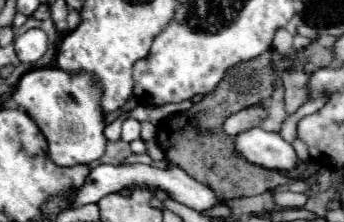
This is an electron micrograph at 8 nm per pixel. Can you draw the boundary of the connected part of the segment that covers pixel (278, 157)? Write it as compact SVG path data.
M254 127L234 137L236 151L254 165L276 171L292 171L298 163L294 147L280 137L280 133L268 133Z

